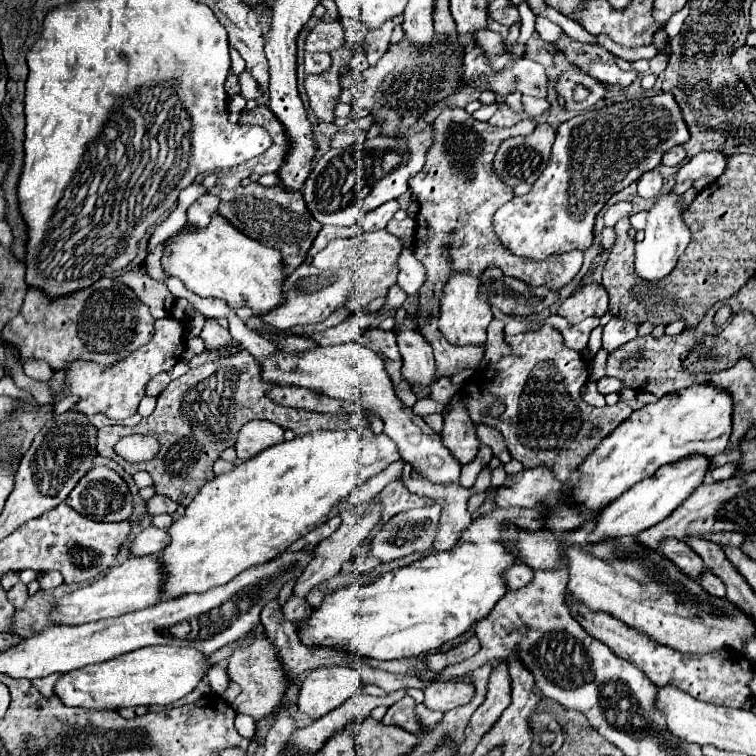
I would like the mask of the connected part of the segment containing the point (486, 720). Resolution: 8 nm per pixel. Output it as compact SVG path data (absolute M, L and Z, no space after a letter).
M496 662L490 678L488 678L488 686L486 686L486 700L480 704L480 708L472 714L470 724L472 730L478 736L484 736L484 732L488 732L488 728L500 718L500 714L508 708L510 704L510 676L508 676L508 666L506 662Z

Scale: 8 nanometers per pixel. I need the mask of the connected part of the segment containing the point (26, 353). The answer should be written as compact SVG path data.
M104 276L80 292L72 292L60 298L48 298L40 288L28 286L20 314L14 316L4 328L4 344L14 344L20 352L20 360L40 358L46 360L52 366L52 370L62 370L72 360L92 360L104 366L114 364L116 360L126 358L130 352L146 344L152 338L152 332L154 318L150 316L148 306L144 306L130 288Z

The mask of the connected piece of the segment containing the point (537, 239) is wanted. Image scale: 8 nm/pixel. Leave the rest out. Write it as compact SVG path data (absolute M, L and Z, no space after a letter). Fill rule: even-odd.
M660 92L652 98L618 102L612 106L604 106L600 110L582 112L558 126L548 166L534 182L528 194L512 198L494 214L494 230L510 252L532 260L544 260L550 254L560 254L576 248L586 250L592 244L594 216L606 204L606 200L614 192L620 192L628 184L636 182L642 174L654 170L670 148L680 146L688 140L690 140L690 130L682 118L678 102L670 92Z

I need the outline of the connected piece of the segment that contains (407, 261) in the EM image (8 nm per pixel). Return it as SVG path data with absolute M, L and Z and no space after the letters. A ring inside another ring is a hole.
M402 240L404 246L408 246L408 250L404 252L404 256L400 258L400 274L398 274L398 286L408 294L416 294L418 288L424 282L426 270L424 266L412 256L412 240Z

